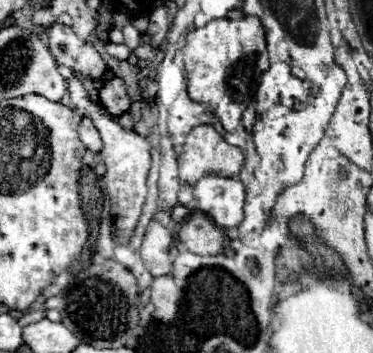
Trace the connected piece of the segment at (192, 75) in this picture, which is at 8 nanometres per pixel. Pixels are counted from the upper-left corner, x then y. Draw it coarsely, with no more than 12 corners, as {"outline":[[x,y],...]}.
{"outline":[[260,20],[188,32],[190,98],[234,132],[268,68]]}

